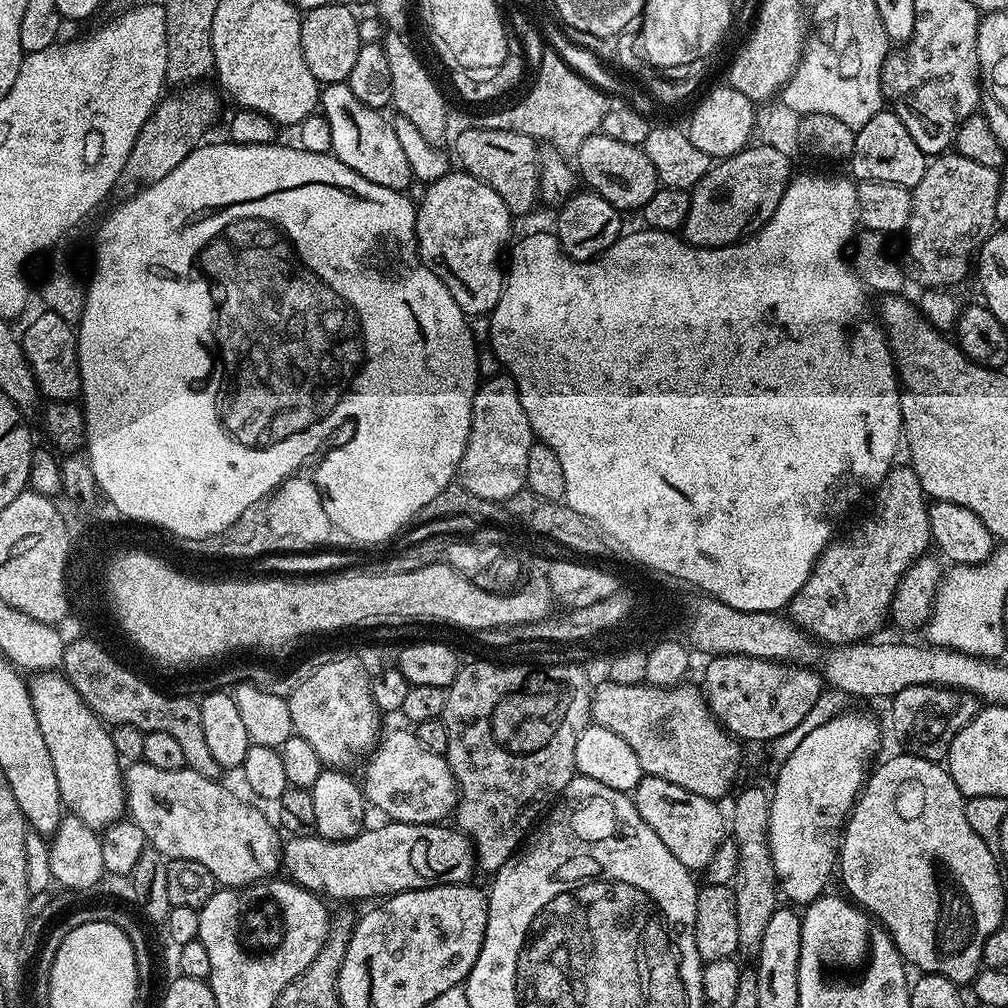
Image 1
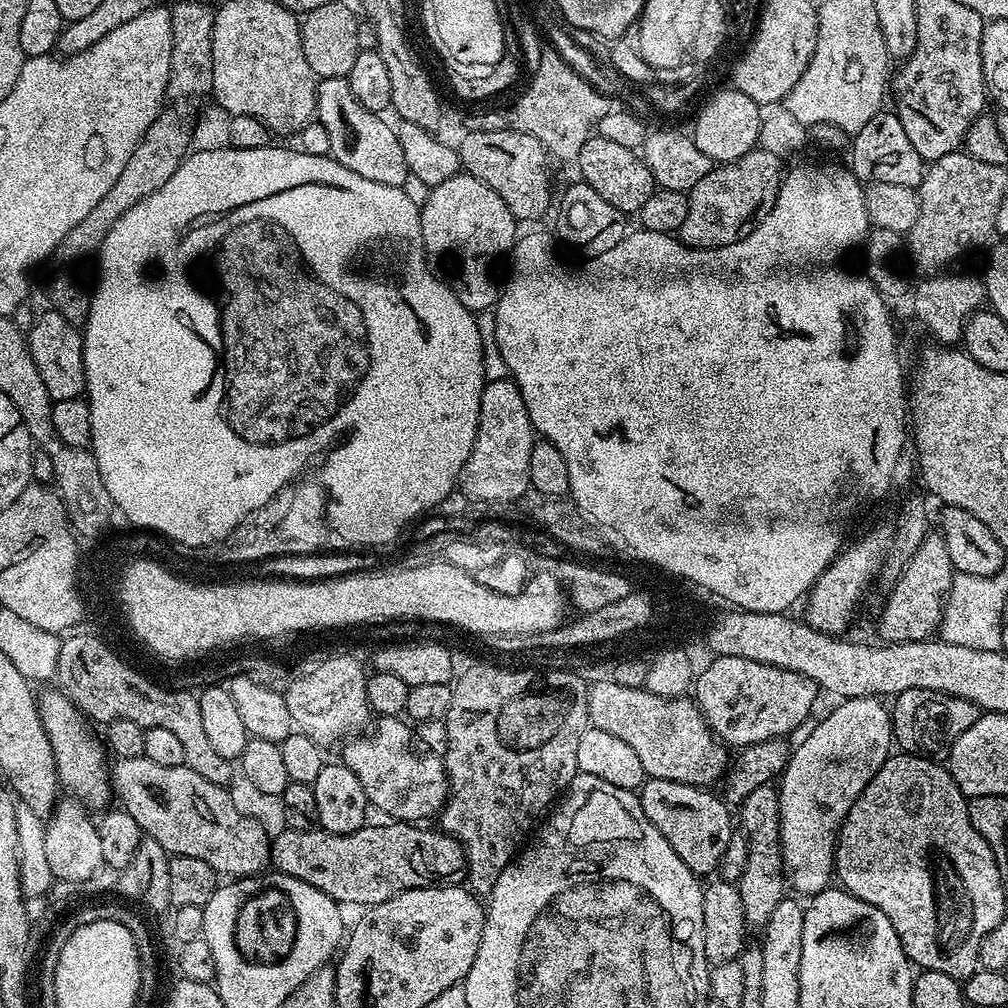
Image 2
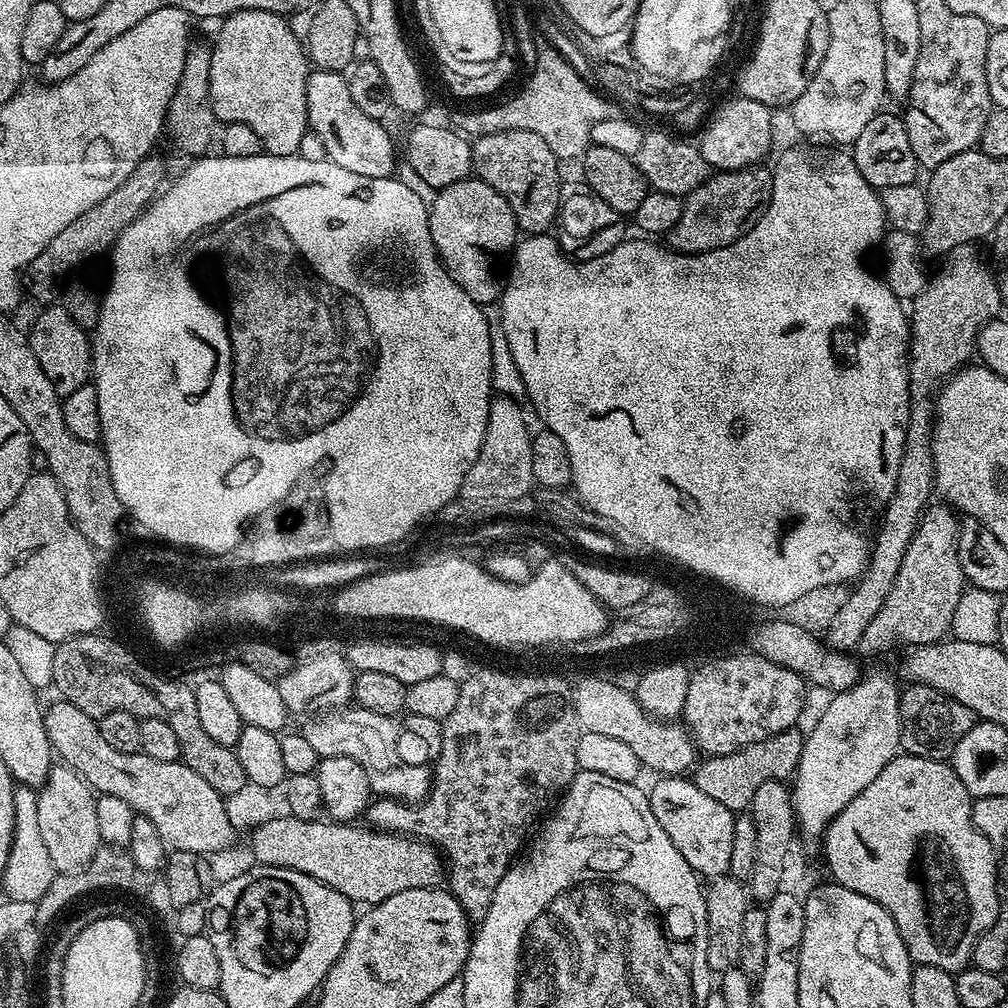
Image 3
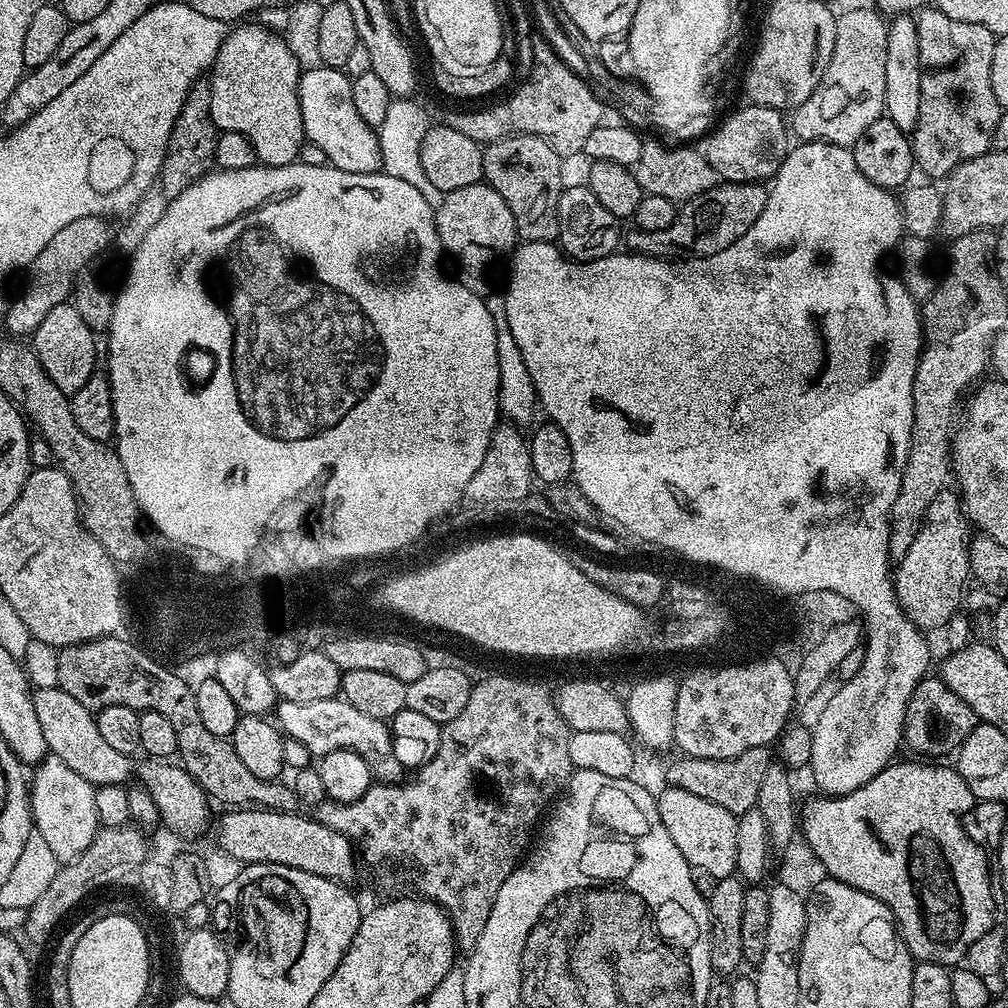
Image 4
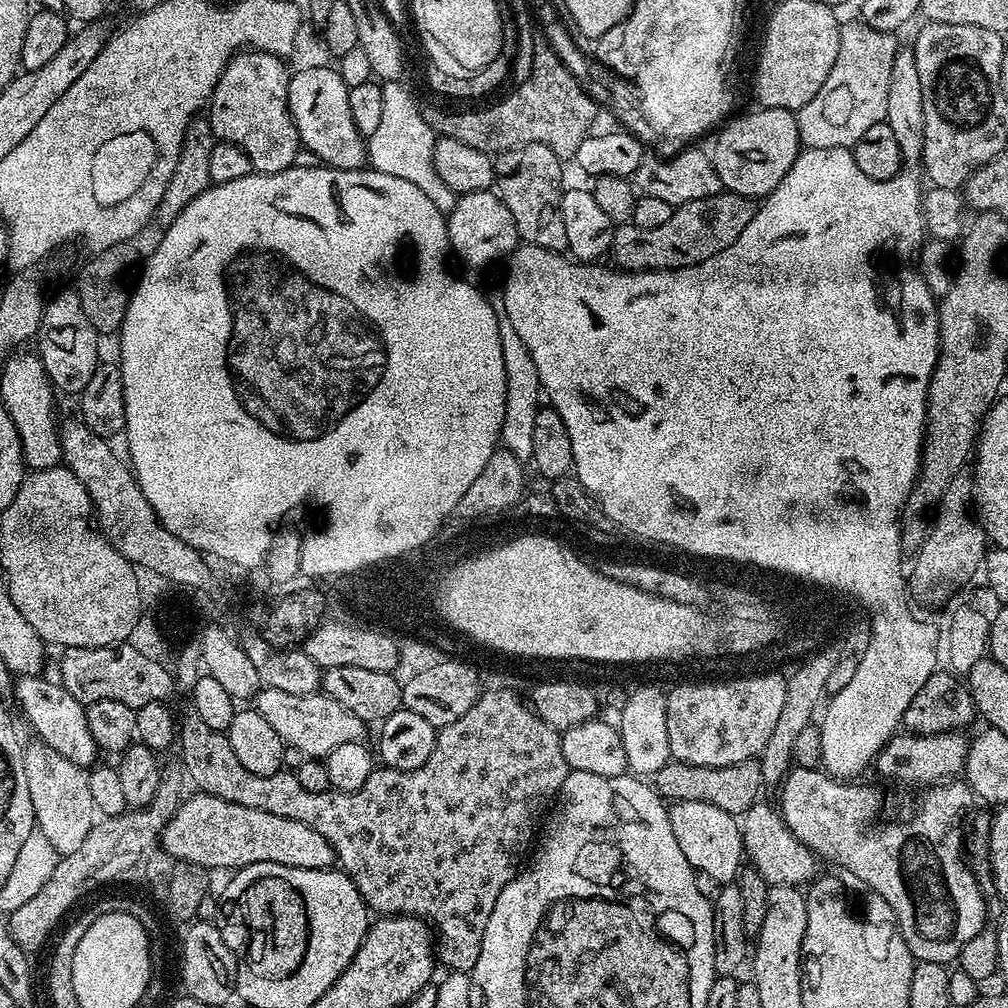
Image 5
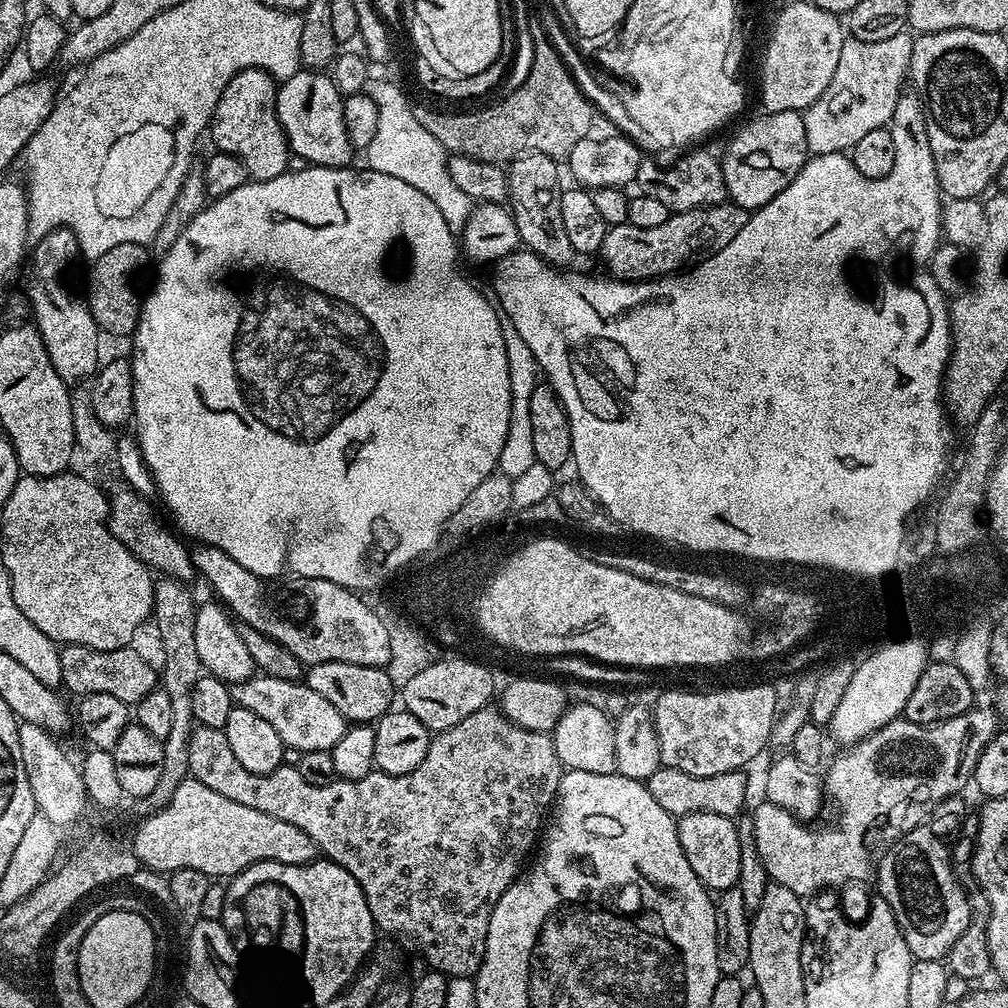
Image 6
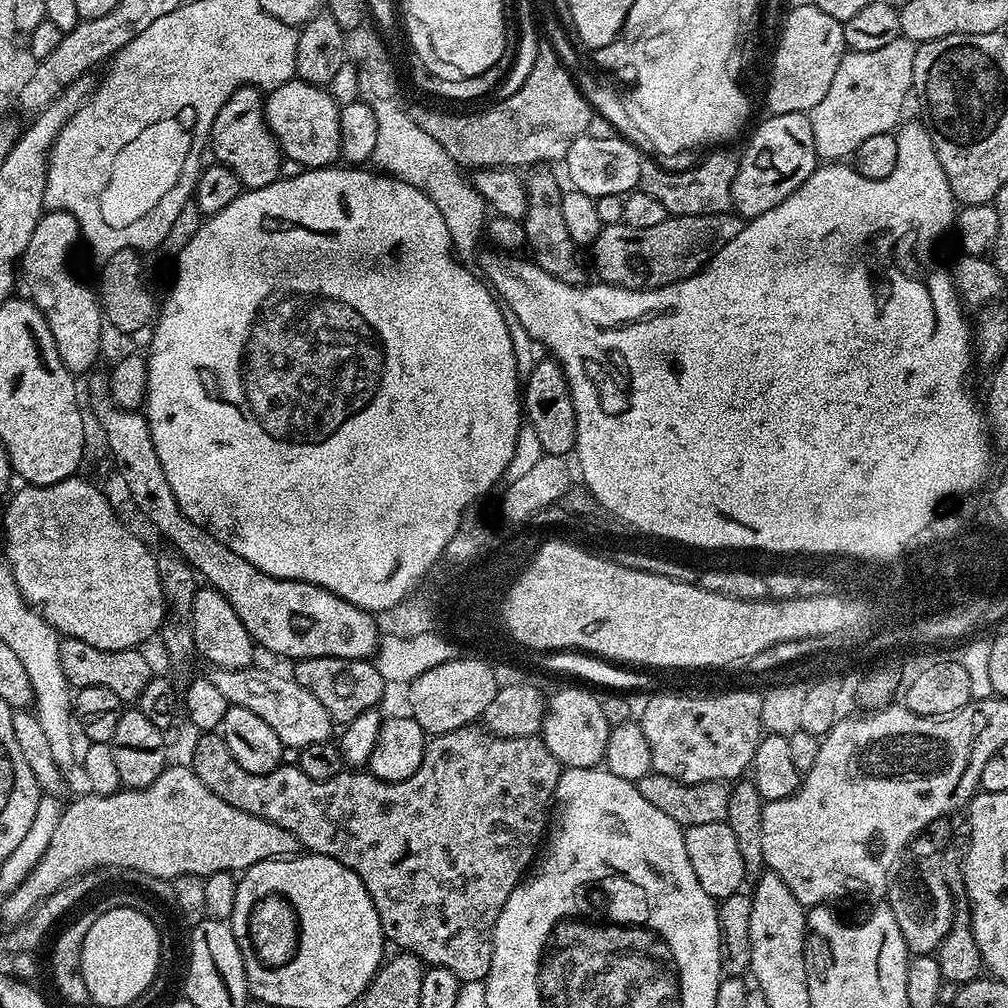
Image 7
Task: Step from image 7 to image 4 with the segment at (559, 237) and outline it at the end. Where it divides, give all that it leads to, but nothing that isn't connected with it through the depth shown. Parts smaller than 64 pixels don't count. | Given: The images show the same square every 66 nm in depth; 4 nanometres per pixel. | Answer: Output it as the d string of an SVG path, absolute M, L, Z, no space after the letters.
M508 136L504 140L496 140L492 144L484 148L484 180L502 196L503 201L510 208L511 214L514 216L514 222L517 226L517 234L521 241L527 242L533 240L534 242L552 242L560 235L560 222L559 222L559 198L564 192L566 187L566 180L564 180L564 172L560 169L562 158L555 150L548 145L547 140L542 139L540 136Z

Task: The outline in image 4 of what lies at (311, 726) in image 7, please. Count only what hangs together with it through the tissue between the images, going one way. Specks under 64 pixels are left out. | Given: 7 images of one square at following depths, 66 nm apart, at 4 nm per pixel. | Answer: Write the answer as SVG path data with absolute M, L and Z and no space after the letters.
M339 695L318 698L318 702L280 700L274 709L274 720L287 739L302 742L302 746L306 746L306 750L310 750L313 757L330 754L330 750L335 748L354 750L354 754L362 754L362 758L366 758L366 766L370 766L377 781L396 782L401 779L401 761L393 755L391 727L383 720L370 718L370 714L362 714L362 710L350 706L350 702L346 702Z

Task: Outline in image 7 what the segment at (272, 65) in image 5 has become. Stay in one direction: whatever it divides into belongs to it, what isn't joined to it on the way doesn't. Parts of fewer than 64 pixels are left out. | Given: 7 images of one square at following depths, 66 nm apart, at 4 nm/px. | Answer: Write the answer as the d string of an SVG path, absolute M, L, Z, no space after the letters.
M239 88L226 98L222 110L218 110L218 118L214 118L210 137L210 152L215 163L225 164L234 174L238 174L241 185L245 189L270 186L280 177L280 161L282 153L280 143L274 138L270 126L264 117L264 101L261 89Z

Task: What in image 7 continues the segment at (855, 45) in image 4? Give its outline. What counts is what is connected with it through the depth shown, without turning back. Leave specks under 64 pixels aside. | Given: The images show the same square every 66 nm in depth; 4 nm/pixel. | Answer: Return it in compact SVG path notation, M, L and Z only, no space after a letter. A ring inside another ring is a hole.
M898 38L879 50L845 51L838 70L830 81L826 98L810 113L816 155L824 162L840 162L855 157L858 146L874 134L886 134L901 123L904 103L913 91L914 54L917 45ZM901 115L901 116L900 116ZM848 156L848 157L844 157Z

